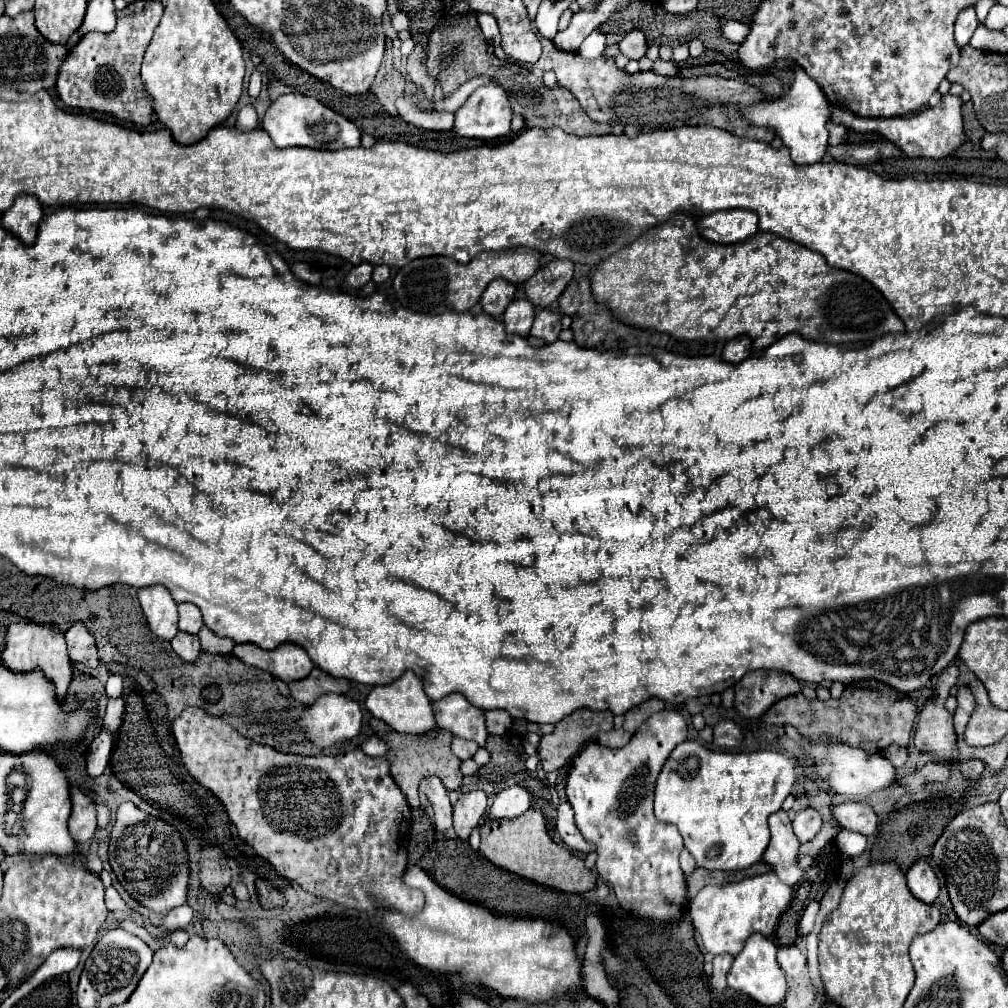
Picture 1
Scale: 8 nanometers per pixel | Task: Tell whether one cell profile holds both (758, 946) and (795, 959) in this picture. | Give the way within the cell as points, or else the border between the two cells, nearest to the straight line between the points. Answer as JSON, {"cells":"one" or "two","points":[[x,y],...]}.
{"cells":"two","points":[[779,946],[776,959],[779,963],[779,966],[783,969],[783,972],[786,974],[786,976]]}

